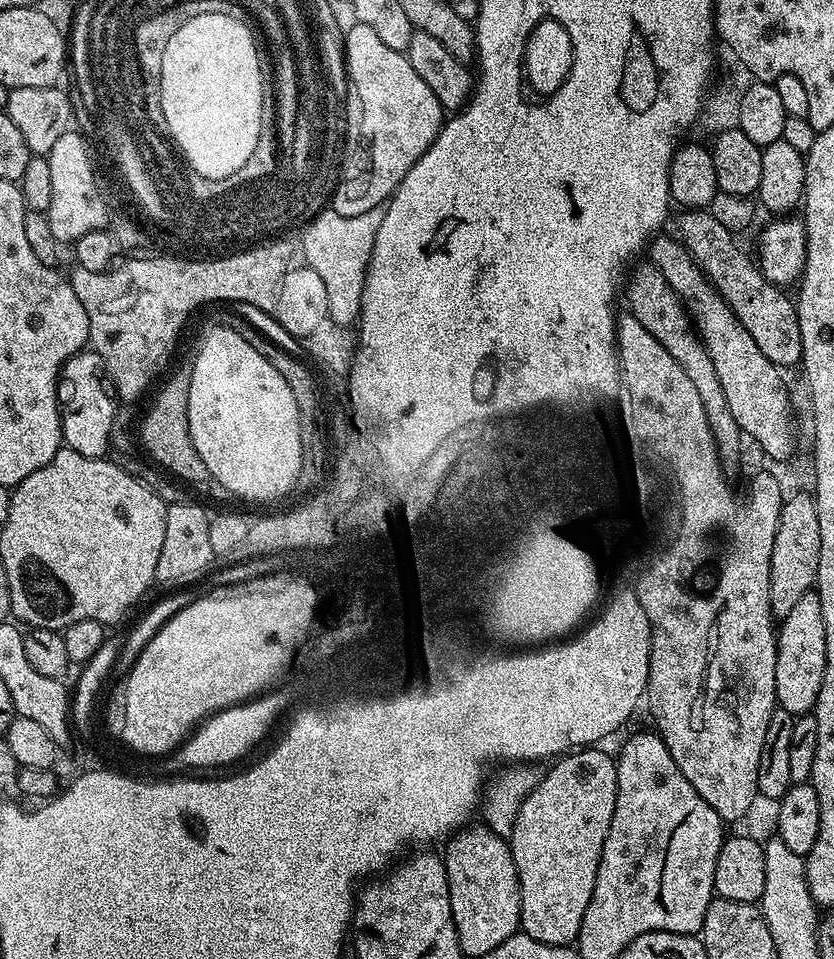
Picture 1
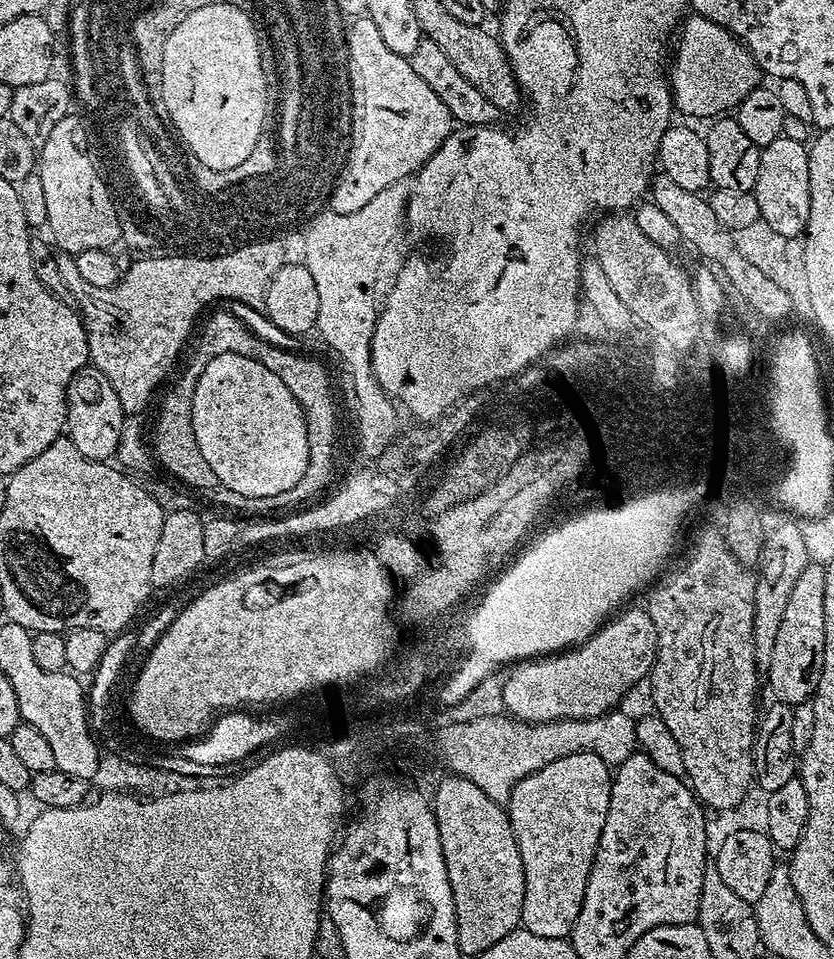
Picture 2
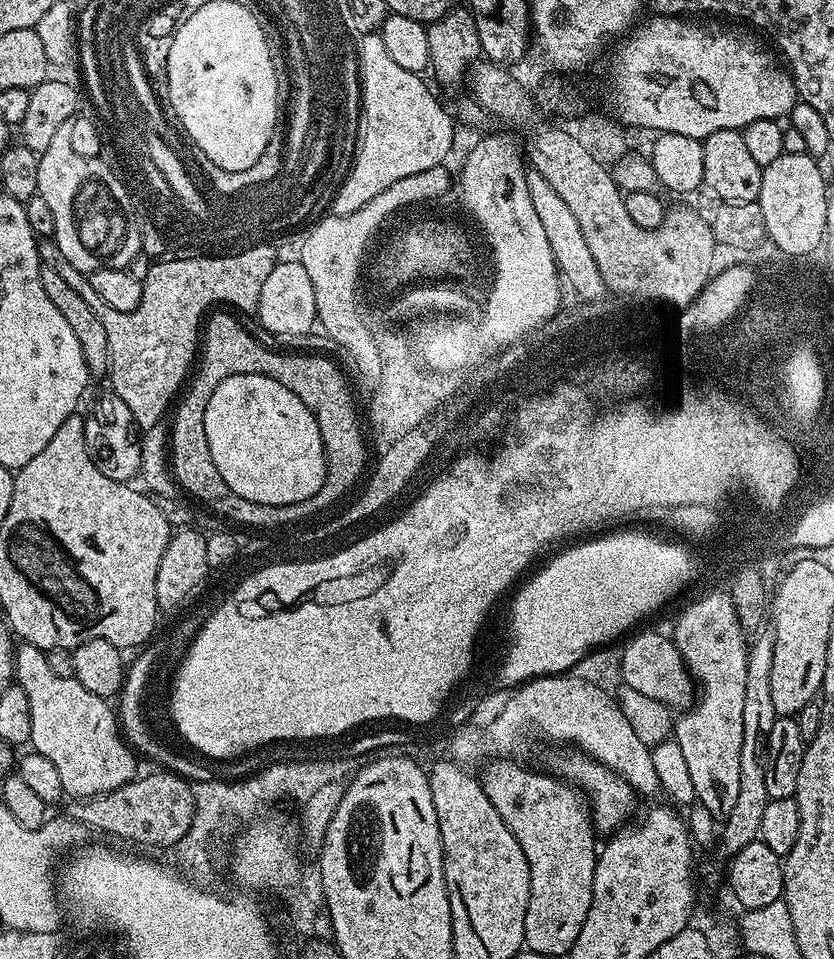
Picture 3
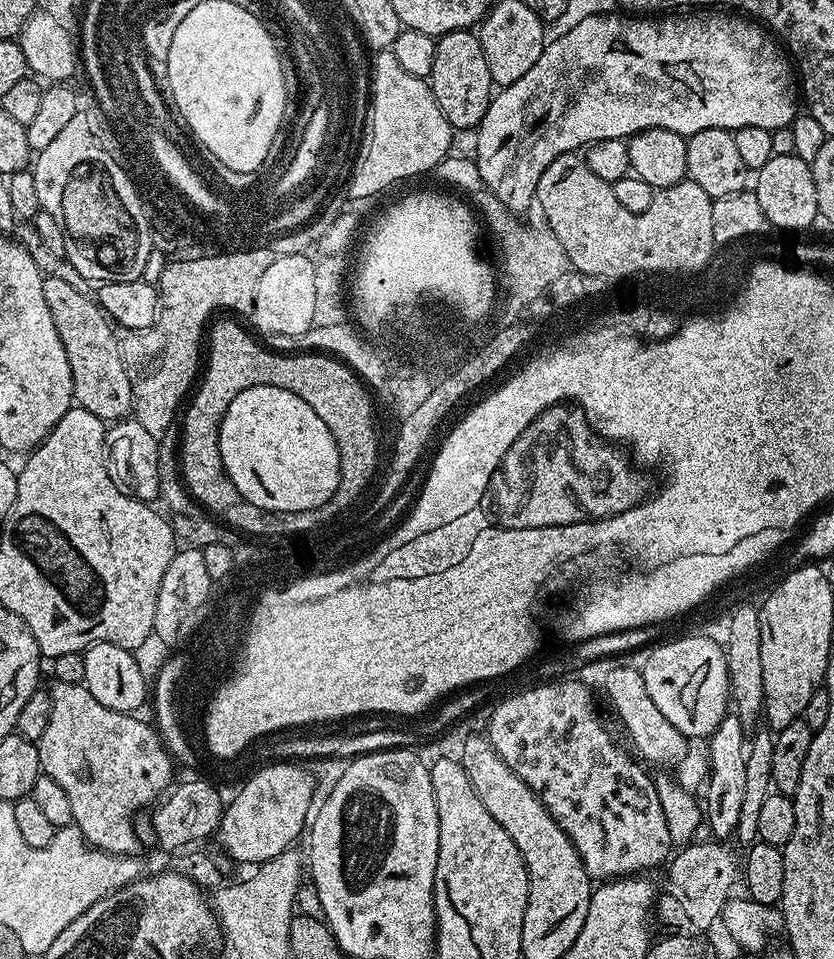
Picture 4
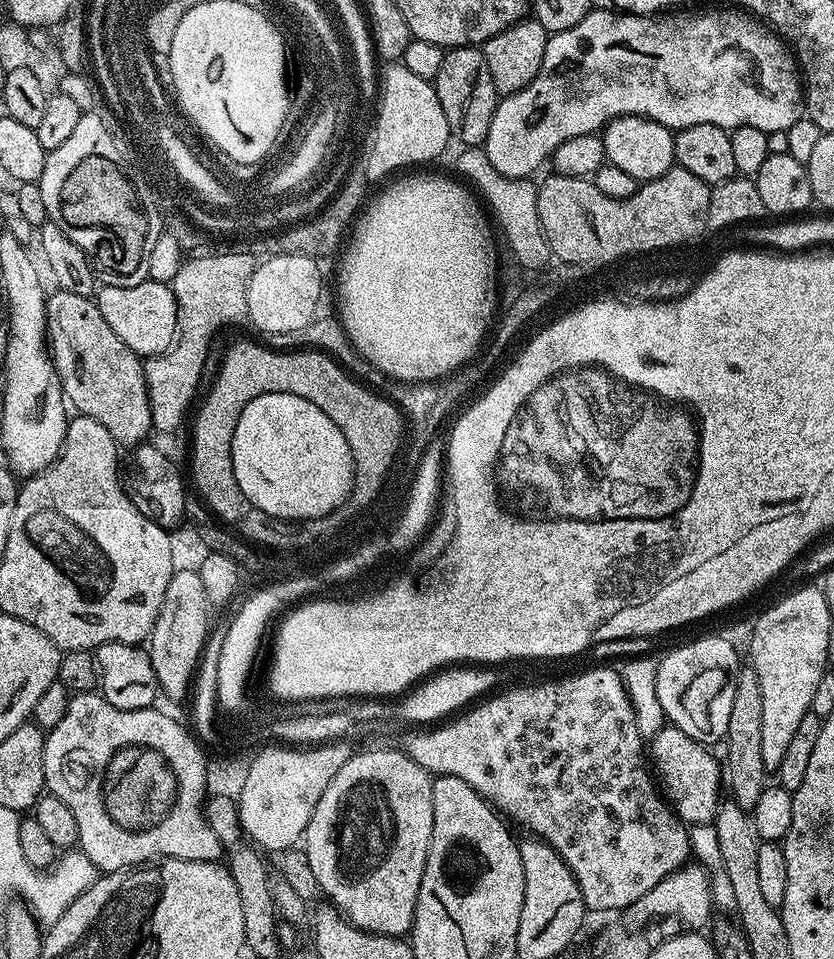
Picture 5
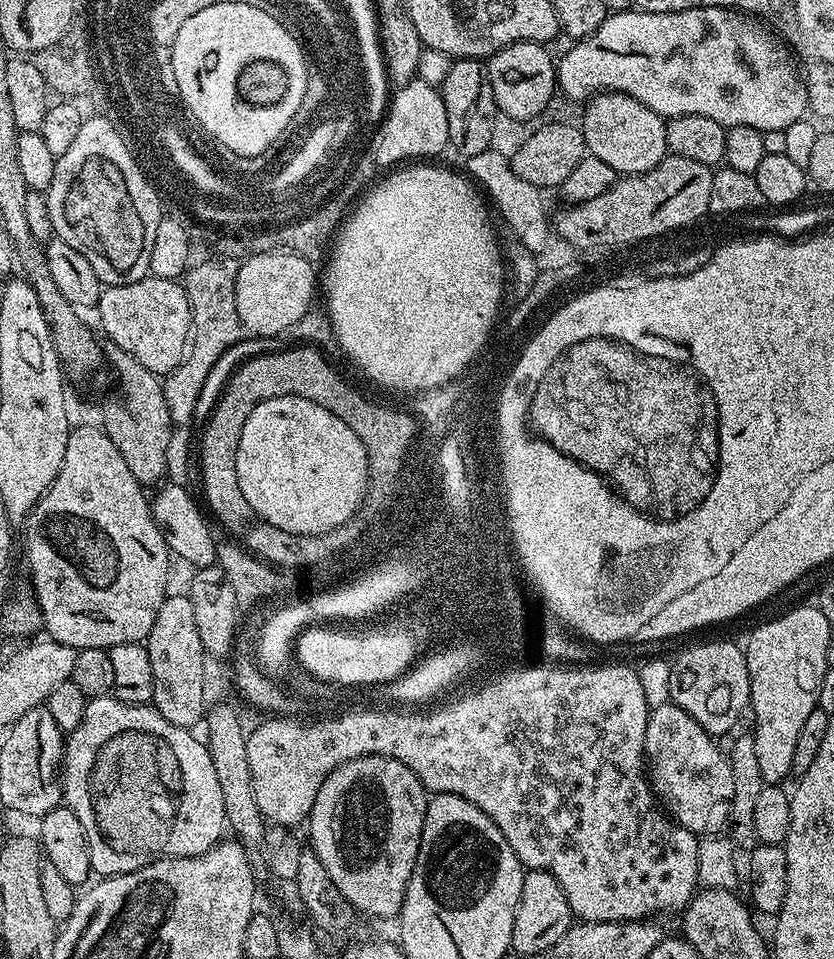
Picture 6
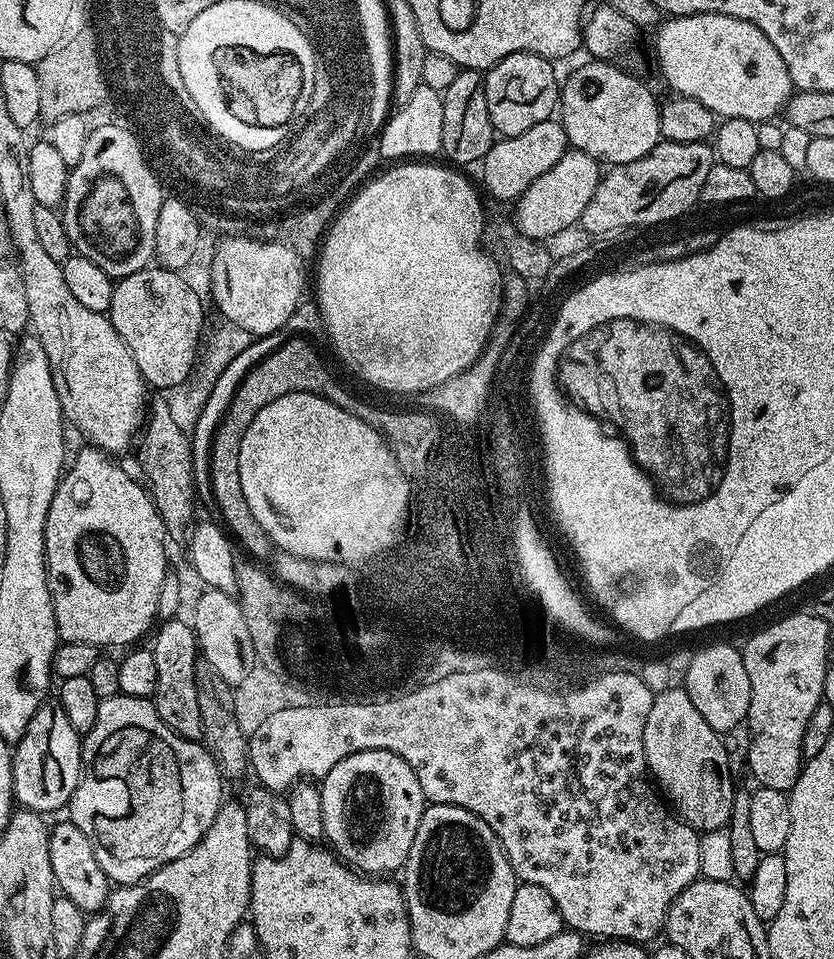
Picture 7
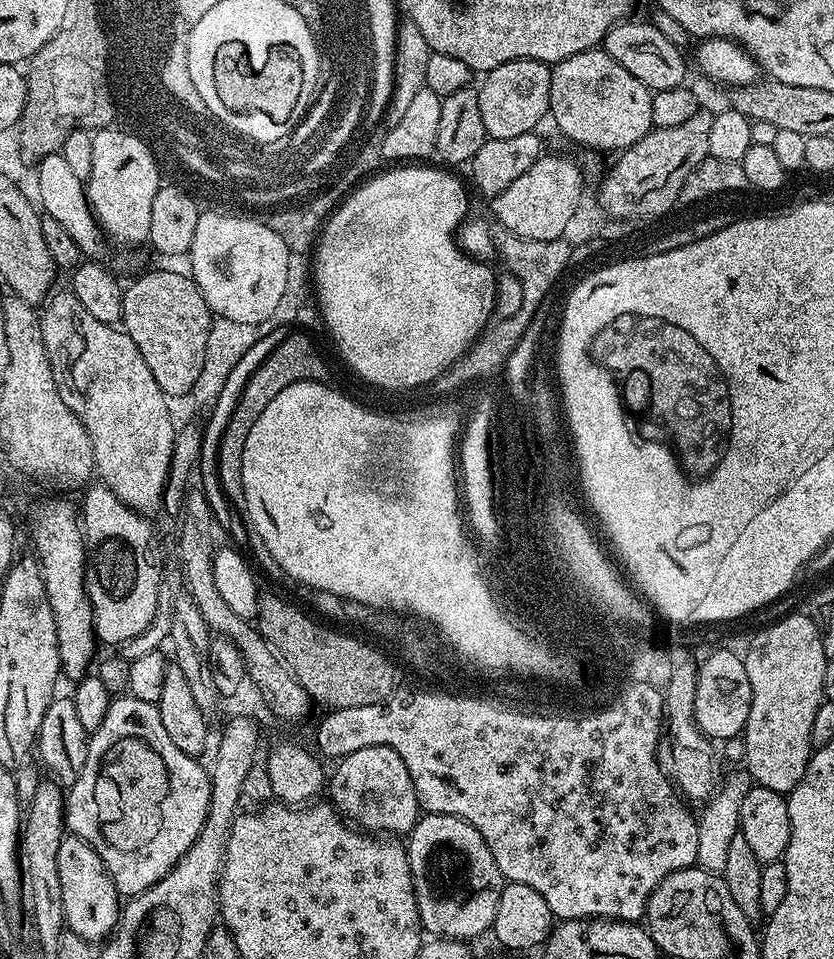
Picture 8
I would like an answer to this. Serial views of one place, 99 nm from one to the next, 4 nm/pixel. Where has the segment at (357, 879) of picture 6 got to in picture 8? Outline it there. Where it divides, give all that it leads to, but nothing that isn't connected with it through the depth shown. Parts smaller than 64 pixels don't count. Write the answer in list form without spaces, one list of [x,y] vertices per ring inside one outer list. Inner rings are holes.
[[[366,746],[339,761],[336,773],[330,776],[331,803],[353,825],[372,834],[407,834],[421,815],[416,787],[406,770],[406,762],[398,758],[390,746]]]

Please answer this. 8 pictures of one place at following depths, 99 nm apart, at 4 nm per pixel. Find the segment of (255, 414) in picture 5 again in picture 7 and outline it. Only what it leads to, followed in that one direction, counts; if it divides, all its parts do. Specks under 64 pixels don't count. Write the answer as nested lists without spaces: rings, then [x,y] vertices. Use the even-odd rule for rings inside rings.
[[[291,392],[258,410],[254,422],[250,422],[250,430],[246,430],[246,438],[242,438],[242,450],[238,453],[238,462],[242,466],[242,494],[246,494],[246,503],[258,520],[258,526],[268,535],[269,541],[277,544],[280,552],[298,555],[304,559],[339,561],[342,564],[360,565],[377,558],[387,556],[405,539],[404,527],[408,524],[408,503],[412,500],[412,488],[404,476],[396,473],[396,456],[393,445],[389,443],[383,432],[372,428],[362,418],[356,417],[346,410],[340,409],[334,402],[328,401],[313,392]]]

